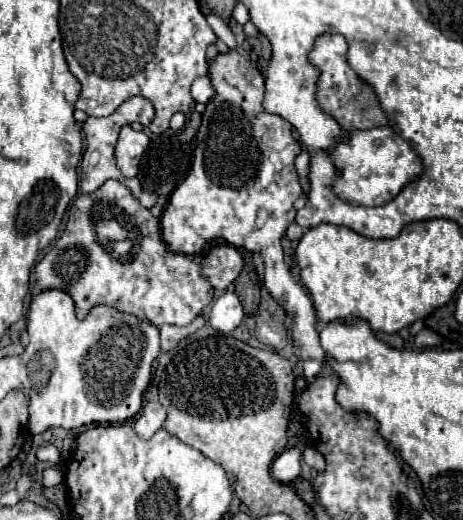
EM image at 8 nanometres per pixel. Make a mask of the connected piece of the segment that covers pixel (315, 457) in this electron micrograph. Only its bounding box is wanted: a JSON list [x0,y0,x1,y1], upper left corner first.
[303,447,325,471]

